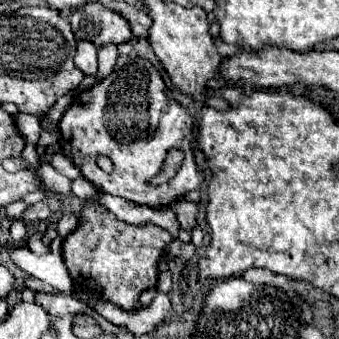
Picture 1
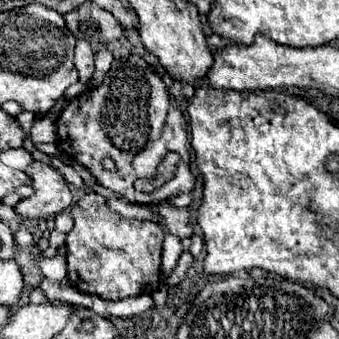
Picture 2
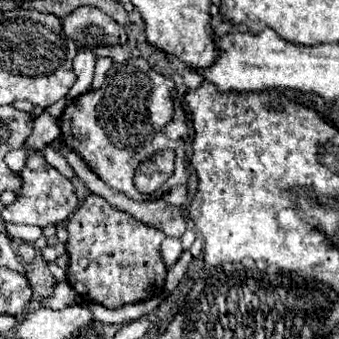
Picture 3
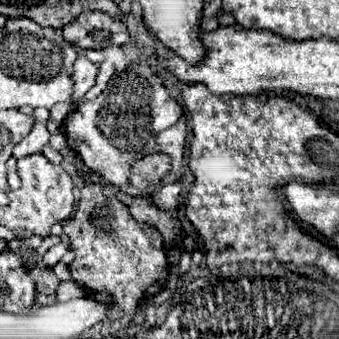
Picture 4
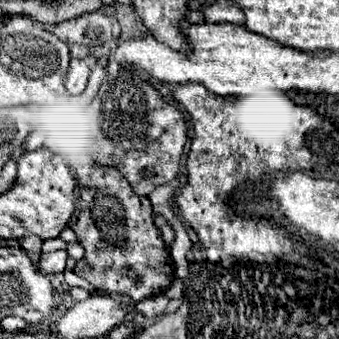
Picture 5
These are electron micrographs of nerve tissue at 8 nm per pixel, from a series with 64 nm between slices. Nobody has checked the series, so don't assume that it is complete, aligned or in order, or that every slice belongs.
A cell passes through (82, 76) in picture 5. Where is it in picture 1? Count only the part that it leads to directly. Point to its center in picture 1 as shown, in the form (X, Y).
(86, 58)

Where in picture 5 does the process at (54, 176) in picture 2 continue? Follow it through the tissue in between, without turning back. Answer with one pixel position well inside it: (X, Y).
(41, 205)

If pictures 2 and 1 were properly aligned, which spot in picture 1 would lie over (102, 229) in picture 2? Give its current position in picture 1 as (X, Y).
(105, 232)

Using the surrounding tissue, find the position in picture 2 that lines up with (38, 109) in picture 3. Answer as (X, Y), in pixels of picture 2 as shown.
(34, 112)

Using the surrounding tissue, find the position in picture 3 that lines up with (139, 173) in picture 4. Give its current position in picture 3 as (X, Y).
(141, 173)

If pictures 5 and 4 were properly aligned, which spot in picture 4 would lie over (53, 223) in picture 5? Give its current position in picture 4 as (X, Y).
(51, 223)

